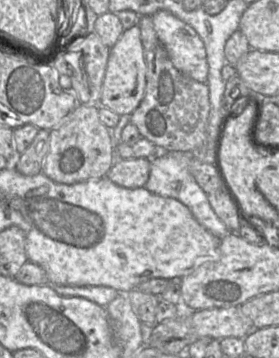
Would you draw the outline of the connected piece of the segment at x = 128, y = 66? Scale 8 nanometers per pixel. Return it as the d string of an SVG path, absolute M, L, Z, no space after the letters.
M137 25L123 31L117 42L109 49L109 56L98 106L104 106L114 113L131 115L142 101L146 88L146 64Z

